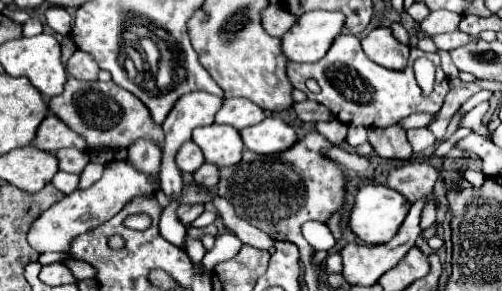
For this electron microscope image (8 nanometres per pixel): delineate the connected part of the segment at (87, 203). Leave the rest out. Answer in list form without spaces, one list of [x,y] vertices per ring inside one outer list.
[[[112,160],[104,166],[102,178],[94,182],[86,190],[74,190],[72,194],[64,196],[62,202],[56,202],[46,210],[30,228],[28,242],[34,250],[42,252],[68,252],[74,238],[80,234],[86,234],[94,230],[96,226],[108,222],[114,218],[132,198],[154,194],[158,190],[158,184],[148,176],[136,170],[128,160]]]

